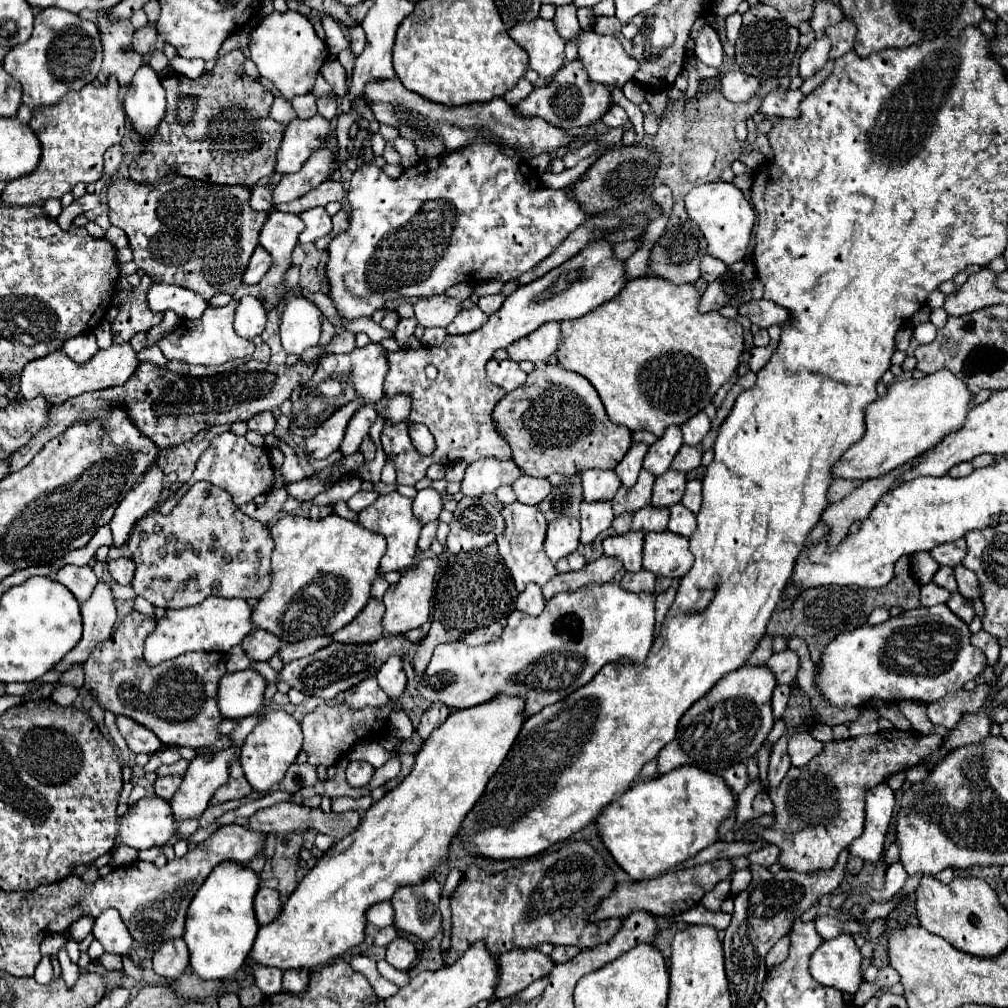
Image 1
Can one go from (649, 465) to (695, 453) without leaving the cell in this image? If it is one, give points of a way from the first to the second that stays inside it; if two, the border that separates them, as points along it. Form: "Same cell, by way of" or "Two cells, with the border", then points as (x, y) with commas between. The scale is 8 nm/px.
Two cells, with the border (671, 468), (672, 461), (674, 460), (676, 453), (680, 452), (680, 449), (682, 448), (683, 444)

